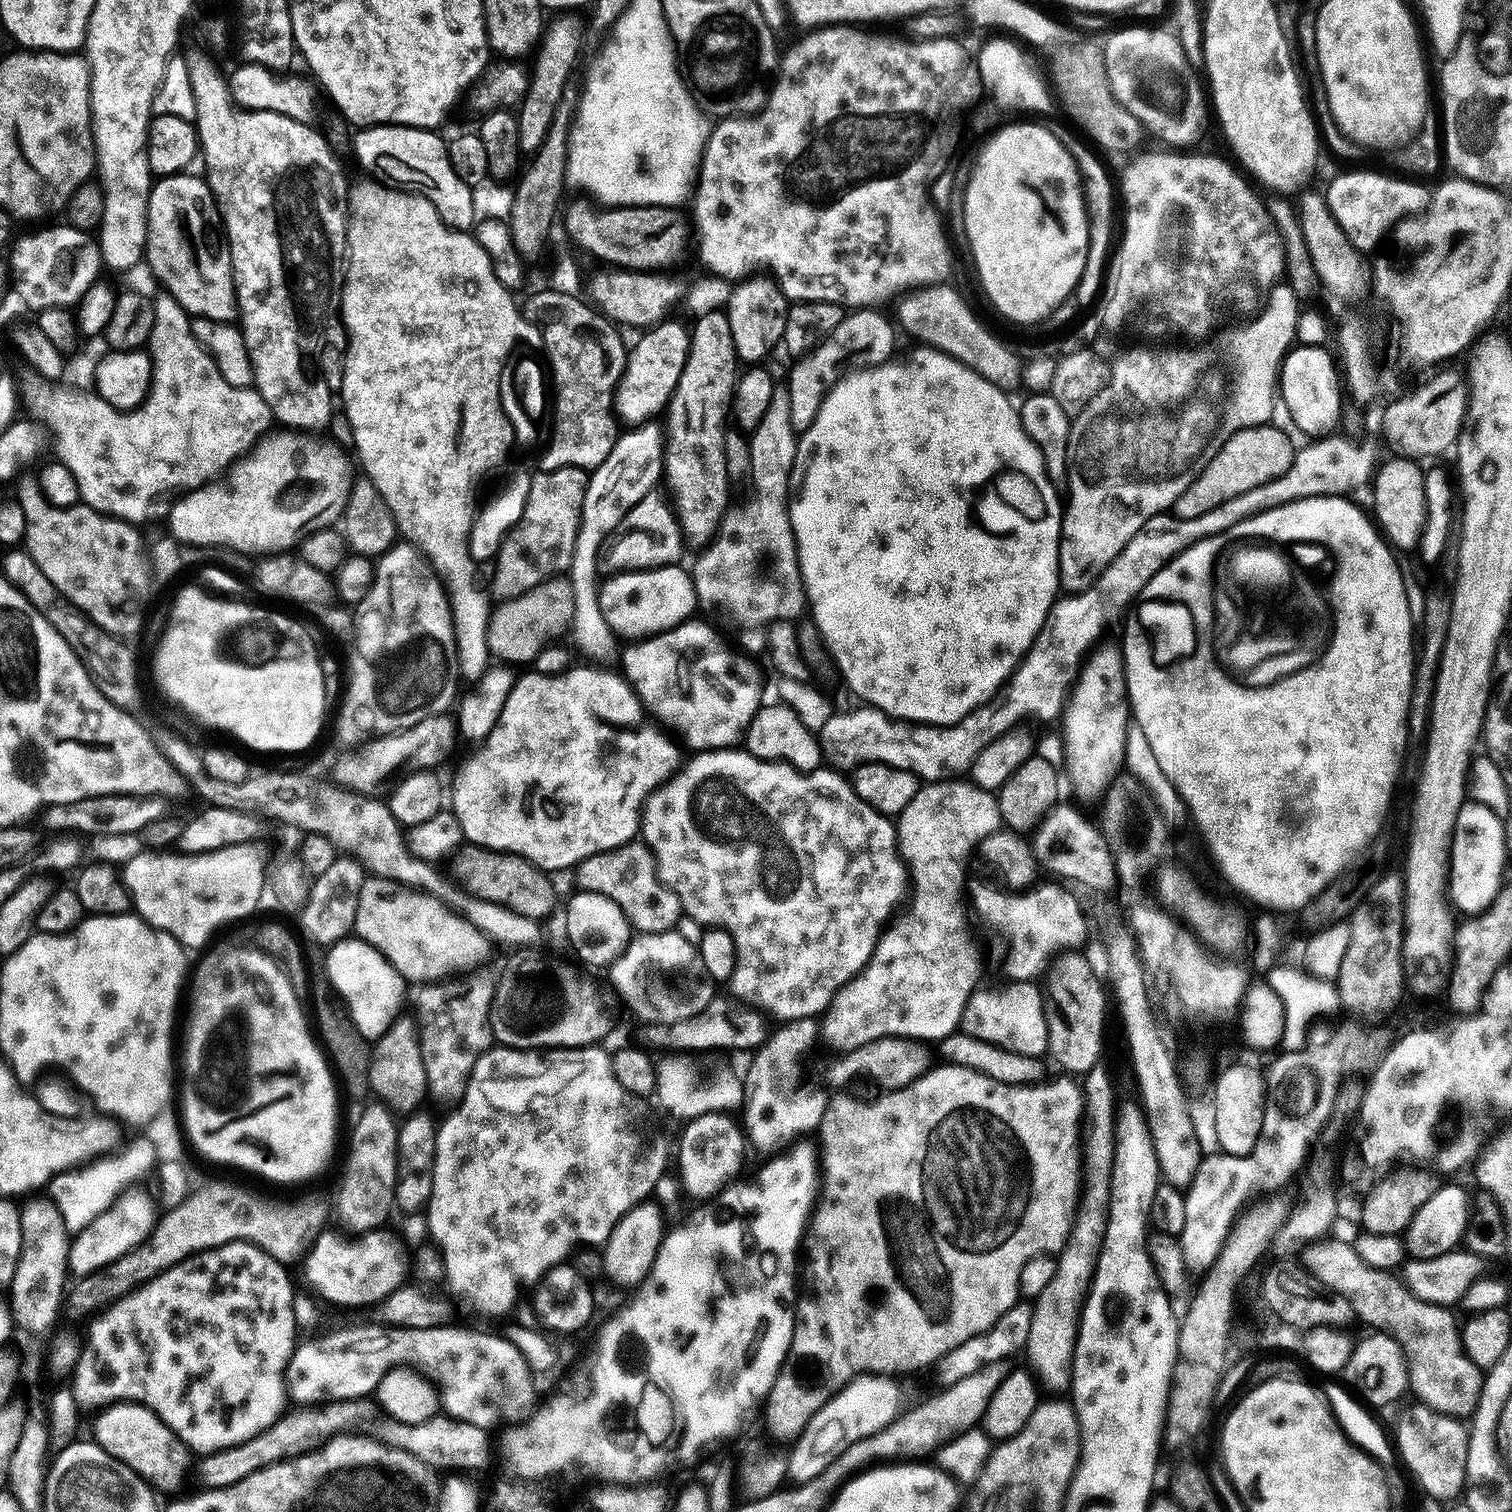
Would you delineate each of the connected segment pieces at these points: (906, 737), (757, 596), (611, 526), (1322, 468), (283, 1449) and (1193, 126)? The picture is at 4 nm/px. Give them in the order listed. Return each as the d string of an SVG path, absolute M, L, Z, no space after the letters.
M1099 587L1087 588L1084 592L1065 595L1057 599L1048 611L1048 619L1036 641L1028 649L1027 656L1020 661L1015 672L991 700L980 705L957 724L917 724L906 720L897 720L881 712L879 708L859 706L853 712L837 711L818 731L820 750L823 759L836 770L855 770L862 764L889 764L907 772L913 772L924 782L939 782L960 778L971 769L978 754L992 740L997 740L1012 727L1019 725L1026 716L1038 716L1042 720L1052 720L1061 715L1070 695L1070 689L1078 675L1078 669L1089 653L1090 644L1095 645L1096 638L1104 626L1104 596Z
M784 382L773 383L772 393L770 394L770 406L766 406L766 414L762 414L762 422L758 422L756 429L751 432L750 443L746 448L746 460L750 468L752 464L752 482L756 486L756 497L753 498L752 505L749 508L735 508L735 506L732 506L725 511L712 543L707 545L707 548L700 554L702 556L697 558L696 565L690 568L690 575L696 587L697 601L703 607L705 604L708 608L717 608L722 615L729 616L736 624L749 624L750 627L756 628L759 624L761 626L767 626L773 620L795 621L801 615L801 613L799 614L800 610L804 610L806 606L804 580L800 577L800 563L798 562L798 554L796 553L796 539L792 533L792 523L788 517L788 498L790 495L788 491L788 479L792 476L797 439L798 433L792 429L792 423L790 422L790 394L788 393L788 385Z
M649 422L633 427L631 430L624 430L617 435L614 446L610 454L596 468L591 469L586 486L586 498L582 502L582 514L580 515L580 529L578 538L574 542L574 554L572 555L572 565L568 567L566 579L572 584L574 598L574 616L570 627L570 637L576 643L576 648L584 656L589 656L589 661L604 662L616 652L617 637L610 630L606 618L600 609L600 597L598 595L598 561L600 559L600 547L604 544L604 539L626 518L628 511L642 498L646 498L653 491L652 488L662 480L664 471L664 437L659 423Z
M1329 434L1323 438L1313 439L1304 449L1293 455L1292 465L1290 470L1286 470L1286 474L1282 474L1270 482L1262 482L1262 486L1254 486L1254 490L1246 490L1245 493L1238 494L1235 498L1229 498L1226 502L1218 502L1218 506L1214 506L1214 510L1206 510L1206 514L1198 514L1198 518L1179 520L1175 514L1161 514L1150 518L1144 524L1144 529L1138 534L1134 534L1134 538L1130 538L1130 542L1126 542L1126 546L1120 551L1120 556L1114 558L1114 562L1110 562L1110 566L1100 576L1099 587L1102 586L1106 591L1112 592L1112 596L1116 600L1129 599L1128 601L1131 601L1140 595L1146 582L1150 582L1150 578L1154 578L1154 574L1158 574L1158 570L1162 570L1175 556L1182 554L1190 546L1211 536L1223 536L1231 528L1238 526L1238 522L1259 512L1270 510L1274 506L1282 506L1295 500L1305 500L1311 496L1338 496L1347 493L1347 488L1352 488L1355 484L1362 483L1363 480L1364 452L1353 439L1344 434Z
M361 1398L359 1400L333 1400L323 1406L300 1406L295 1409L297 1412L289 1411L280 1417L276 1423L272 1424L267 1431L255 1436L254 1439L239 1444L234 1448L224 1448L220 1452L210 1452L203 1457L200 1464L200 1480L205 1489L225 1488L231 1484L237 1484L245 1480L250 1474L254 1474L259 1468L268 1468L272 1464L279 1464L283 1460L290 1460L298 1456L303 1456L310 1452L315 1452L321 1445L327 1443L335 1436L359 1433L362 1436L370 1436L374 1440L389 1449L397 1448L400 1452L405 1452L408 1456L413 1456L416 1460L421 1460L424 1464L429 1464L432 1468L452 1468L448 1470L468 1470L468 1460L476 1460L476 1432L472 1432L472 1424L467 1424L461 1420L454 1420L447 1415L440 1414L428 1420L424 1424L407 1424L398 1420L392 1420L385 1414L378 1414L378 1408L371 1399Z
M1140 26L1144 28L1124 28L1116 32L1102 44L1106 78L1114 98L1140 123L1141 129L1152 136L1157 136L1164 146L1184 146L1192 144L1200 136L1204 128L1204 119L1210 116L1210 108L1206 103L1206 88L1196 77L1197 69L1186 58L1182 46L1176 41L1171 31L1163 32L1156 26Z

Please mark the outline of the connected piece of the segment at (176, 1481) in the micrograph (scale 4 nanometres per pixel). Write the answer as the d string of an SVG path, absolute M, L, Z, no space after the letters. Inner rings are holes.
M116 1402L96 1420L95 1443L113 1456L118 1462L130 1466L157 1493L176 1492L188 1476L188 1467L194 1459L193 1453L149 1408L143 1404Z

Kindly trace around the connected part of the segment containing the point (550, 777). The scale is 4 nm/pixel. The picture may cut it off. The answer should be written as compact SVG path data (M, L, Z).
M588 667L592 668L572 668L565 676L563 674L548 676L545 672L529 670L525 676L521 675L517 679L502 706L498 722L477 747L480 749L457 770L452 784L450 780L450 810L458 818L467 843L476 844L480 848L491 848L493 852L512 852L516 856L526 858L532 864L537 864L545 872L556 874L559 868L575 869L577 864L594 854L608 852L611 848L633 843L637 839L644 804L648 801L648 797L681 767L681 749L679 747L676 749L667 740L669 737L655 723L650 722L644 705L636 696L636 691L619 671L603 672L600 669L603 667Z

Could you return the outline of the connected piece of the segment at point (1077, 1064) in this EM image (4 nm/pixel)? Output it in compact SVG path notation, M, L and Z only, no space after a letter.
M1077 949L1062 950L1054 954L1044 972L1048 1054L1078 1076L1087 1074L1101 1061L1106 1016L1104 990L1084 954Z

